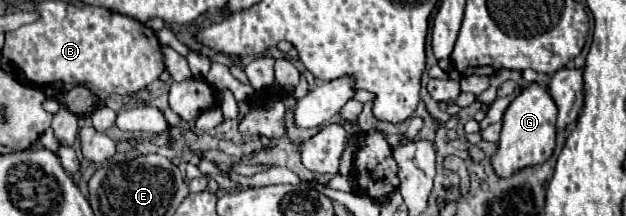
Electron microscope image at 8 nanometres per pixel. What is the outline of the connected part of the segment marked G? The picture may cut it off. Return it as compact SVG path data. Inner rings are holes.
M528 84L520 96L508 106L504 114L504 126L500 132L498 150L492 156L492 168L496 176L508 178L528 166L544 164L556 146L556 104L552 102L546 88L540 84Z

